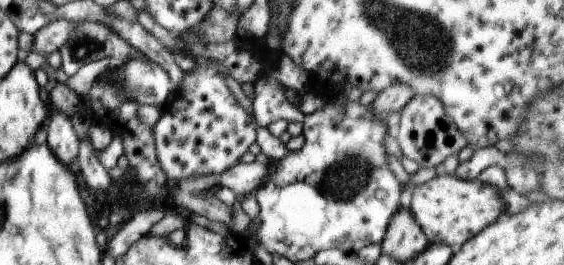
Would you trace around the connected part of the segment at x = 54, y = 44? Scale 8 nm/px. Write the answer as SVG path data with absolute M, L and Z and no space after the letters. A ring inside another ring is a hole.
M58 19L52 21L46 26L40 27L33 34L32 51L43 55L49 55L56 50L60 50L63 44L73 35L71 32L75 29L73 22Z

